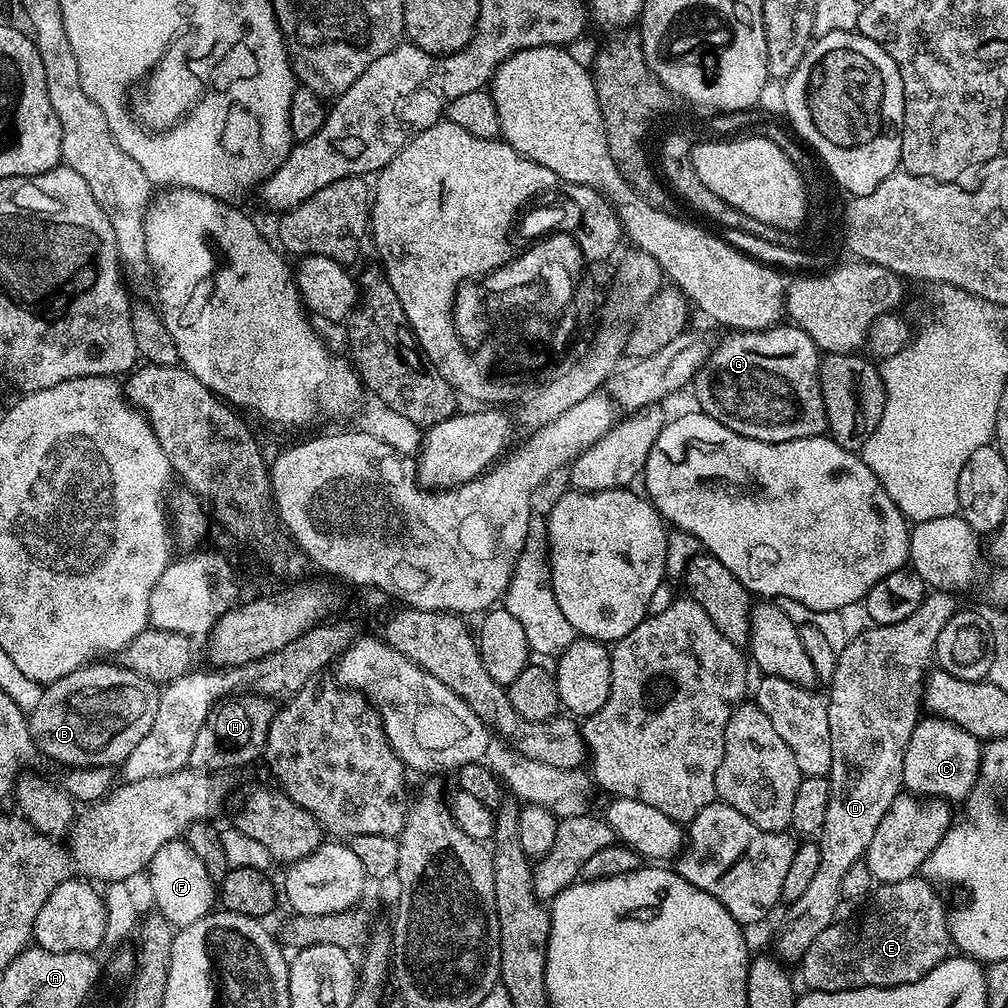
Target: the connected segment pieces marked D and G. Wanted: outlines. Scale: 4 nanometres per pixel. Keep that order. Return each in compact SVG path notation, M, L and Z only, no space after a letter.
M932 590L924 597L924 601L918 606L910 617L905 618L902 622L894 622L892 625L868 626L865 632L860 632L856 637L854 635L847 641L842 648L839 649L836 658L836 669L834 670L834 678L830 681L829 692L826 692L826 703L828 706L828 717L830 718L830 742L832 743L832 770L830 779L832 781L832 789L830 790L830 806L826 806L826 822L820 827L818 833L818 843L820 845L820 853L822 854L822 862L818 862L818 871L814 874L814 878L810 881L810 886L802 894L802 898L791 901L787 905L788 913L784 916L784 921L780 924L780 933L776 936L776 948L779 959L785 962L799 962L806 954L806 950L810 950L810 942L814 942L814 938L818 938L818 934L822 934L822 930L826 930L837 919L836 911L840 908L840 895L844 892L844 879L848 876L848 871L855 866L856 863L865 859L868 847L870 846L870 838L874 838L874 830L878 830L878 822L882 822L882 818L886 814L886 810L890 810L890 806L894 802L896 796L901 795L902 785L904 784L904 748L910 742L910 734L914 734L917 724L922 719L922 701L924 699L924 682L928 679L930 669L934 664L936 654L936 643L938 636L942 633L942 628L946 626L952 615L958 611L958 604L951 591L948 590Z
M788 322L757 332L733 331L721 344L717 343L713 347L706 363L696 371L694 389L696 388L696 400L700 403L697 404L699 411L746 438L767 444L825 435L828 432L828 419L820 389L821 359L822 353L810 334Z

